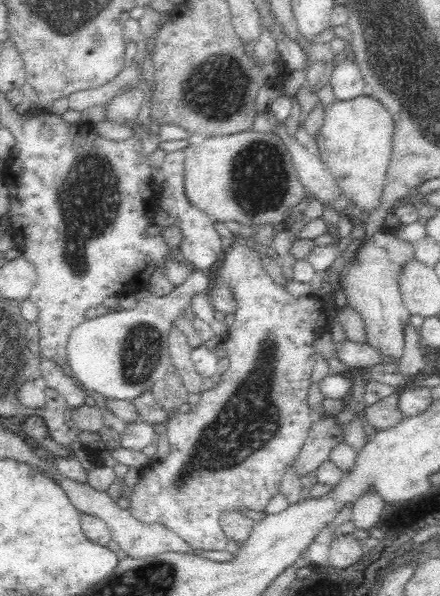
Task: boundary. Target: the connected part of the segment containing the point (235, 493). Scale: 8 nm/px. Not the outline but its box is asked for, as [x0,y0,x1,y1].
[130,223,330,551]

